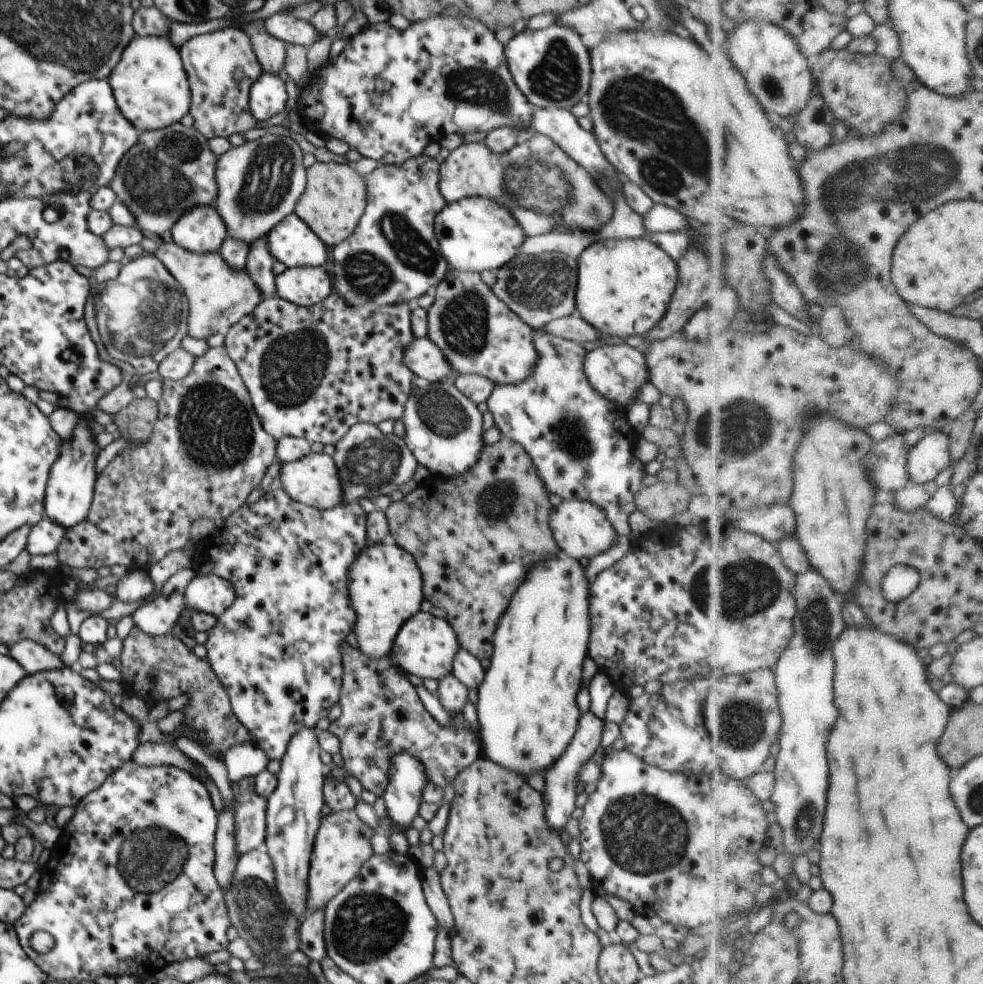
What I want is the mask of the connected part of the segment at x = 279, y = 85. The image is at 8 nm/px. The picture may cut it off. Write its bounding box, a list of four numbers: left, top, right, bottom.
[249,72,286,122]

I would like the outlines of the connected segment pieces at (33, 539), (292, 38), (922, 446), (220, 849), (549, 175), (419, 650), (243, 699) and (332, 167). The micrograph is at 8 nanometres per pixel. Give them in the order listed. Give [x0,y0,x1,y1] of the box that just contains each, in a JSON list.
[[26,516,66,557],[263,13,322,47],[909,431,953,485],[213,808,239,892],[439,133,615,237],[390,610,459,681],[193,487,369,761],[295,161,367,246]]

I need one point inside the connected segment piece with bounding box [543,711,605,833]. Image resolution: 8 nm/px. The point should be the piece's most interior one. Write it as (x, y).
(561, 778)

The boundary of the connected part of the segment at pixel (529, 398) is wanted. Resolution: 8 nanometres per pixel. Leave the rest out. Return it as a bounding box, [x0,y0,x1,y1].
[487,328,646,583]

